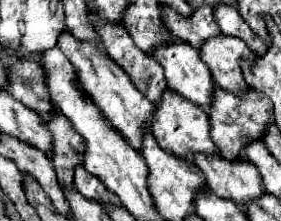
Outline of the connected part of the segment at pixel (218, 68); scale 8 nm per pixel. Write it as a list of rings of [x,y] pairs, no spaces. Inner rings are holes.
[[[218,35],[218,39],[210,39],[210,43],[202,47],[200,57],[210,67],[214,83],[220,89],[234,95],[242,95],[246,91],[240,61],[254,61],[254,53],[246,43],[242,43],[240,39],[230,39],[228,35]]]

